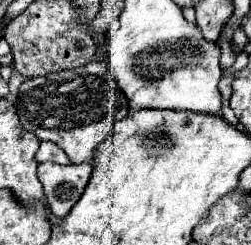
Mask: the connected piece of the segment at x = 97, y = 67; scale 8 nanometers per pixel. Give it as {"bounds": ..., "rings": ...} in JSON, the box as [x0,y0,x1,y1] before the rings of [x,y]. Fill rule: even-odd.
{"bounds":[17,59,127,163],"rings":[[[97,59],[77,69],[27,79],[17,95],[17,115],[23,129],[35,133],[41,141],[57,143],[69,155],[71,163],[93,161],[95,149],[109,139],[111,127],[127,117],[127,111],[123,91],[115,85],[107,65]]]}

